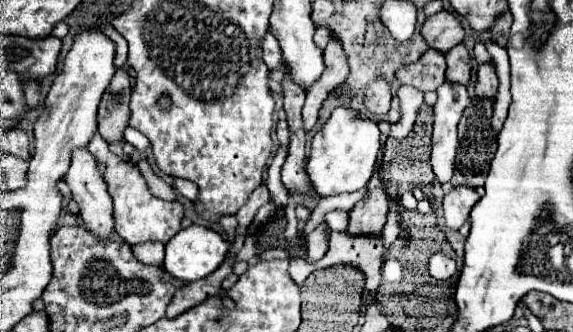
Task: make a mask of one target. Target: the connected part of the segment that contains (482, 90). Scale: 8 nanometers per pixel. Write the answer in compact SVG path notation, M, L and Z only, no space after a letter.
M480 65L478 81L476 81L476 95L480 99L496 99L498 93L498 77L494 65Z

